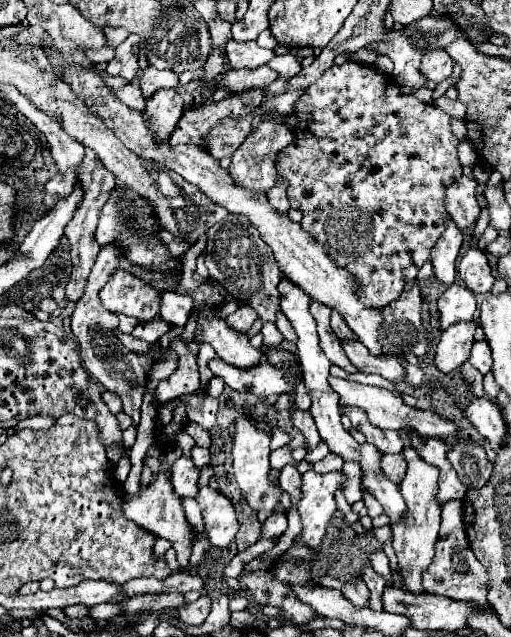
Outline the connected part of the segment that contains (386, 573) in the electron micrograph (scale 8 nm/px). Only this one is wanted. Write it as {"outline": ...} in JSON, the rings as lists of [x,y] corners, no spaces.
{"outline":[[[374,550],[374,552],[370,554],[370,564],[372,564],[372,568],[374,568],[380,576],[384,576],[386,580],[390,580],[390,566],[388,566],[388,558],[386,558],[386,554],[384,554],[382,550]]]}

